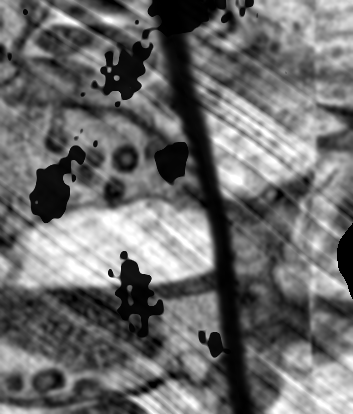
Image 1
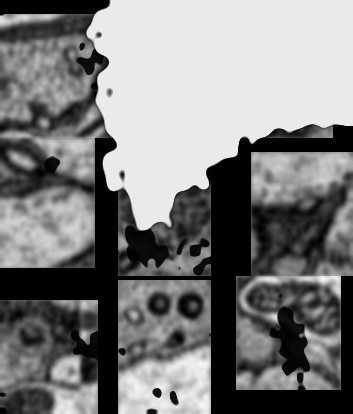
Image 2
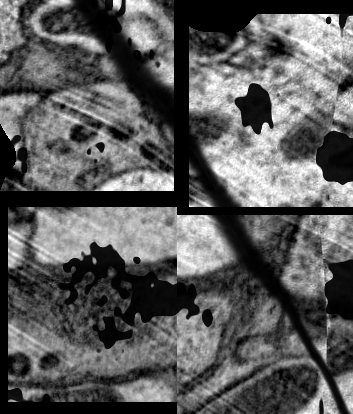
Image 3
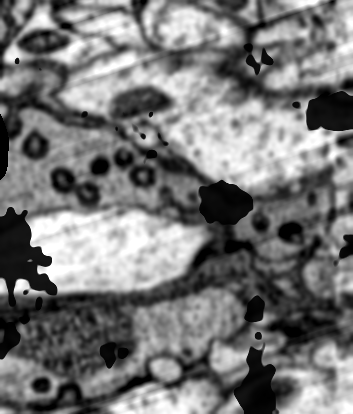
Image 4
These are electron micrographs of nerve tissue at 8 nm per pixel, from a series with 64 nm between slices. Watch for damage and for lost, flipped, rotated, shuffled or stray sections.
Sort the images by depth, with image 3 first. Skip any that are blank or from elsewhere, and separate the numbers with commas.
3, 2, 1, 4

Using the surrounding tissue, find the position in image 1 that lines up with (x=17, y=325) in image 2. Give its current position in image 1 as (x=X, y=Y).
(x=247, y=307)

